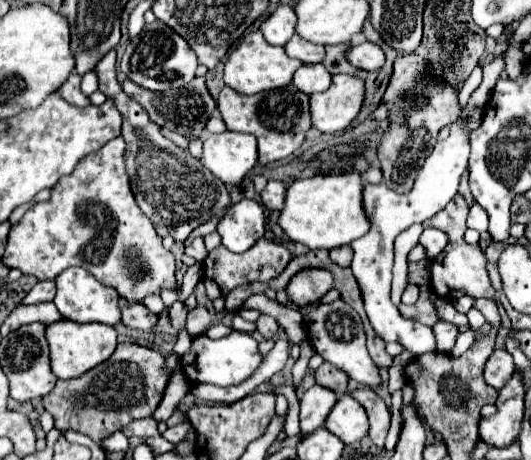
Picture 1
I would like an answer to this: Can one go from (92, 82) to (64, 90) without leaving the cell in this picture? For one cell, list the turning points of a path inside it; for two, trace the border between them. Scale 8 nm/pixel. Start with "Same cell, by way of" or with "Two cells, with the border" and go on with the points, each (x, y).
Two cells, with the border (82, 76), (82, 81), (80, 84), (81, 91), (85, 95), (89, 96)

